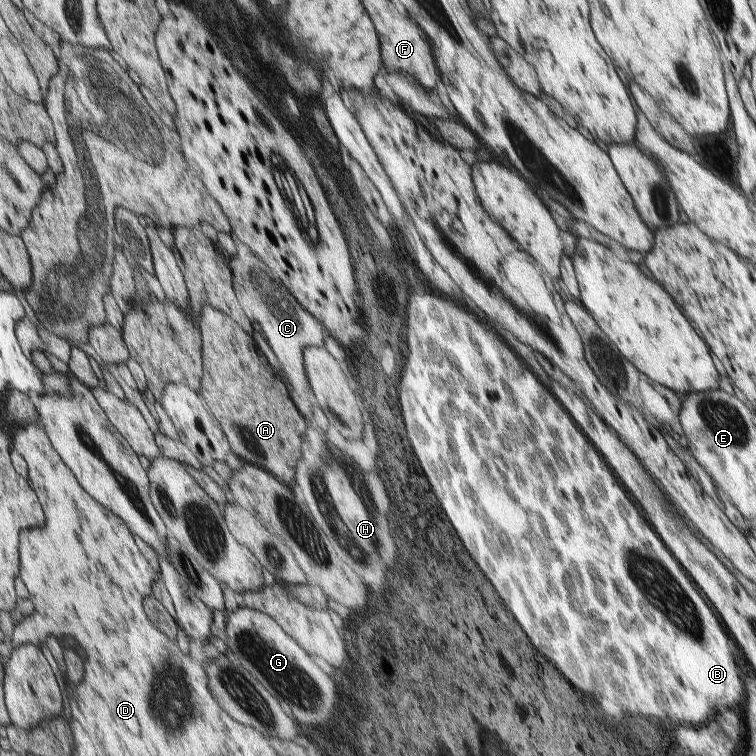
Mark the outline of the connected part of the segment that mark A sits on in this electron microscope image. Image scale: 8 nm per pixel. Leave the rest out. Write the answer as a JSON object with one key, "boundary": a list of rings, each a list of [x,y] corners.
{"boundary":[[[208,304],[202,310],[202,322],[204,322],[206,376],[204,377],[204,390],[201,393],[207,406],[220,419],[230,439],[233,452],[242,461],[255,464],[258,468],[273,474],[285,485],[294,488],[297,481],[297,467],[302,459],[300,436],[306,432],[306,422],[298,414],[282,380],[274,374],[274,370],[266,362],[266,358],[256,350],[252,338],[250,338],[250,346],[248,346],[248,340],[244,338],[248,334],[244,332],[244,328],[235,318]]]}

